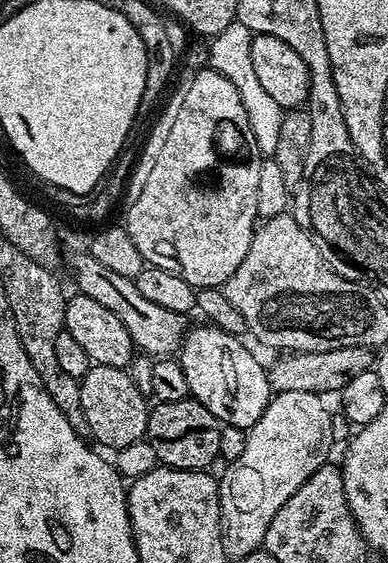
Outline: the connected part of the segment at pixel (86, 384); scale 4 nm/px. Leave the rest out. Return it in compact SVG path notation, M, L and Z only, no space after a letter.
M93 364L79 381L83 416L94 443L102 442L103 445L110 446L110 451L116 452L127 444L135 444L145 438L151 406L150 403L145 403L148 402L147 395L135 388L135 380L128 369Z

